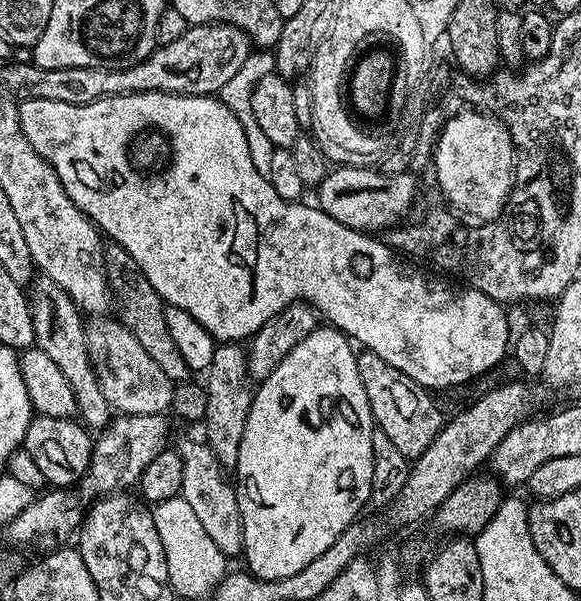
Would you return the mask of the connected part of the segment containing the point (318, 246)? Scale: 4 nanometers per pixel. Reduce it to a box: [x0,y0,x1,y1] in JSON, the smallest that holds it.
[20,92,510,390]

